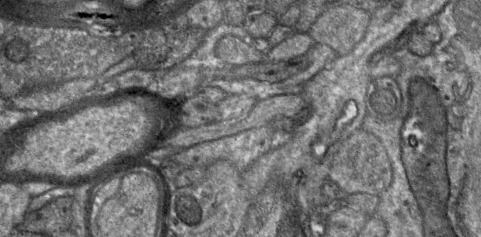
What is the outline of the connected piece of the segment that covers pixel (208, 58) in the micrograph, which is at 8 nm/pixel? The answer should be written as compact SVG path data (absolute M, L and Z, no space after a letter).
M224 22L214 28L207 30L201 44L180 64L176 66L192 68L224 68L226 66L237 66L226 64L215 55L215 46L224 35L231 34L248 38L248 33L242 25L230 25Z

